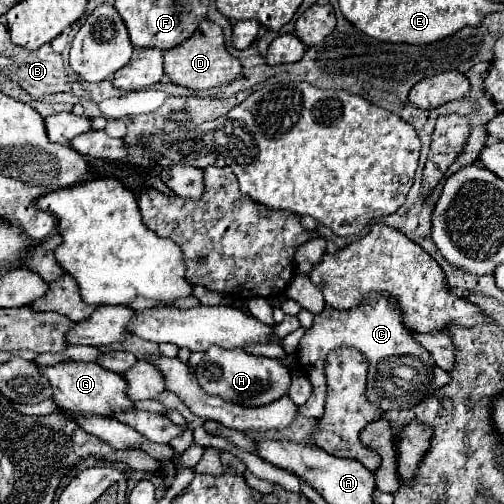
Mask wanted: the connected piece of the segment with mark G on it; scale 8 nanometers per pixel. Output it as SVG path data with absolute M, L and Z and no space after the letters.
M65 361L53 367L41 367L41 373L49 379L53 387L55 403L73 415L99 415L99 417L113 417L119 411L135 409L133 401L127 395L127 381L123 375L103 369L97 363L83 363L83 361Z

